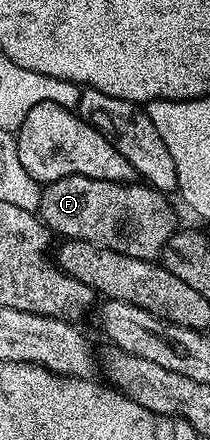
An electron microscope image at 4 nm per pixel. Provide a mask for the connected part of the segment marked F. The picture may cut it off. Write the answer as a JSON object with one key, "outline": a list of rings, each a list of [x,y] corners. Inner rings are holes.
{"outline":[[[69,176],[45,185],[41,189],[37,215],[51,233],[67,240],[83,240],[92,242],[101,248],[116,250],[125,256],[141,260],[157,261],[166,243],[174,237],[174,208],[169,204],[167,193],[158,192],[145,182],[123,182],[121,180],[101,180],[87,176]]]}

